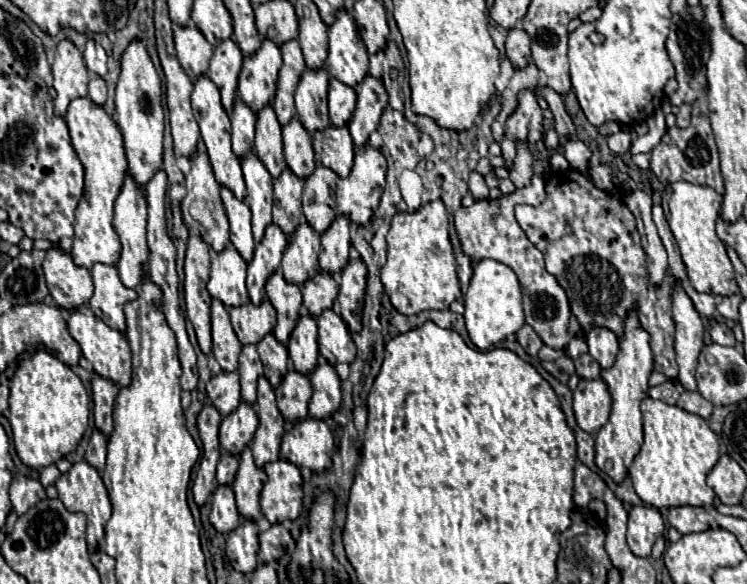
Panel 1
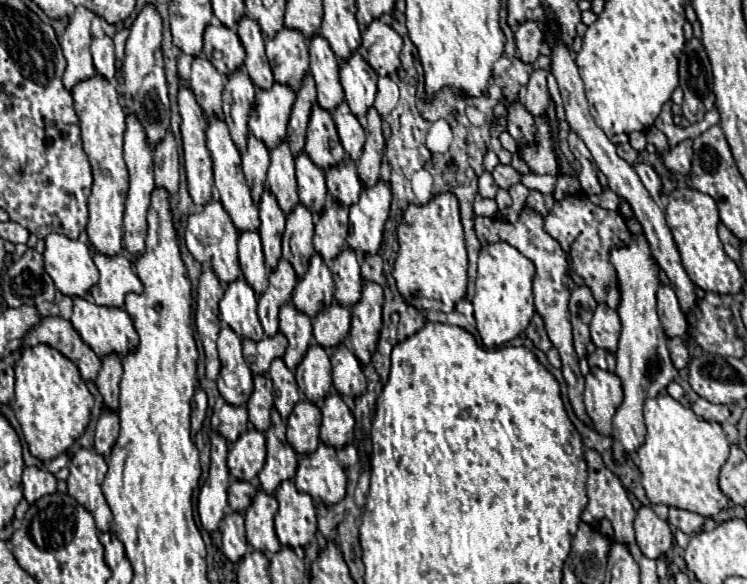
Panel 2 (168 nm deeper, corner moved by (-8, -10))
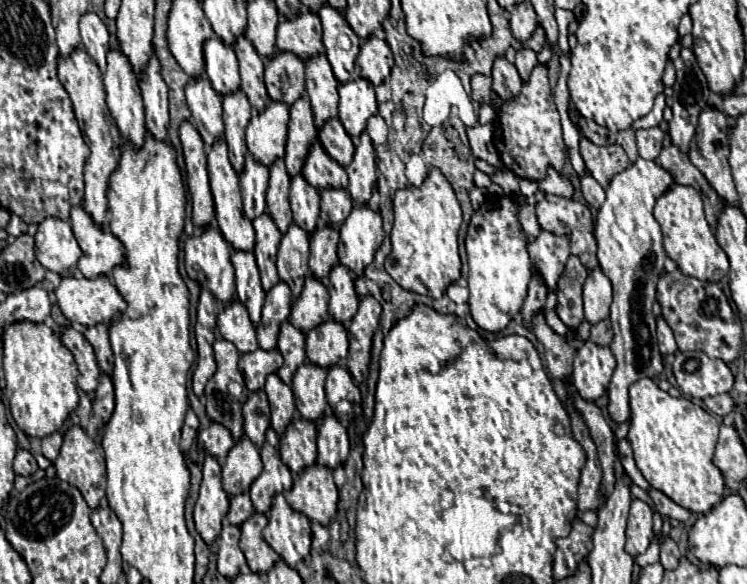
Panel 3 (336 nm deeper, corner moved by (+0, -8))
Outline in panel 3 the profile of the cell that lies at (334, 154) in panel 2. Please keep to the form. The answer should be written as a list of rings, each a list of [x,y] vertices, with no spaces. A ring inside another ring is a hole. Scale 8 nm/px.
[[[318,139],[310,145],[302,175],[316,189],[348,187],[348,175],[346,175],[344,167],[336,165],[336,161],[332,161],[332,157],[328,157],[328,153],[324,153],[324,149],[320,149]]]

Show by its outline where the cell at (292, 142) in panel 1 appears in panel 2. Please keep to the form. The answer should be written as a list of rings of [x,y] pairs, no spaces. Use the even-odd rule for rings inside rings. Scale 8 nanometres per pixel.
[[[300,153],[296,157],[296,177],[298,177],[298,197],[300,203],[318,217],[324,211],[326,205],[326,183],[324,183],[324,171],[318,169],[306,153]]]

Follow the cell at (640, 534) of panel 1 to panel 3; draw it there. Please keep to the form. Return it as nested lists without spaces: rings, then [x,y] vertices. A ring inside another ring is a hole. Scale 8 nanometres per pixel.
[[[634,499],[630,507],[628,527],[626,527],[626,551],[632,557],[636,557],[644,553],[652,541],[654,541],[652,509],[644,501]]]

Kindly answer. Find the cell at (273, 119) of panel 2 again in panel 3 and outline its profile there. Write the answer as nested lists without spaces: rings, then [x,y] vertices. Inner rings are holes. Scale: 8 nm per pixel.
[[[270,101],[264,111],[258,111],[246,127],[246,143],[250,153],[264,165],[284,155],[288,125],[288,105]]]

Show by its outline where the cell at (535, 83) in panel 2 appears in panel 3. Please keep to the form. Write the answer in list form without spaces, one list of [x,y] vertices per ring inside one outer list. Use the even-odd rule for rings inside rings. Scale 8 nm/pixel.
[[[520,49],[518,53],[516,53],[516,69],[518,69],[518,73],[520,73],[520,77],[522,77],[522,81],[528,81],[528,77],[530,77],[530,73],[532,73],[532,69],[536,67],[536,53],[532,51],[532,49]]]

